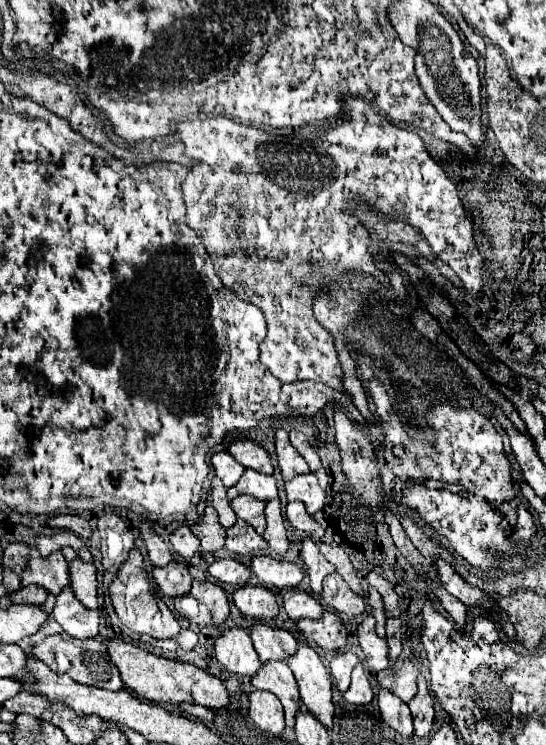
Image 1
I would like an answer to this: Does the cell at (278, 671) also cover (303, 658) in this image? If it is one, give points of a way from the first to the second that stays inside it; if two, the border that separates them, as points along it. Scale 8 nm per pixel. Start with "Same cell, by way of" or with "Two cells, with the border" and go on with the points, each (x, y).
Two cells, with the border (285, 661), (290, 666), (292, 673), (294, 673), (295, 675), (302, 703)

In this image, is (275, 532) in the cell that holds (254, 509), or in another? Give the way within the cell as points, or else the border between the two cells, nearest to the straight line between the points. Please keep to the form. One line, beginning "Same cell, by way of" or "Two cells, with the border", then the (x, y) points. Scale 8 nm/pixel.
Two cells, with the border (263, 535), (267, 527), (265, 518), (266, 502)

